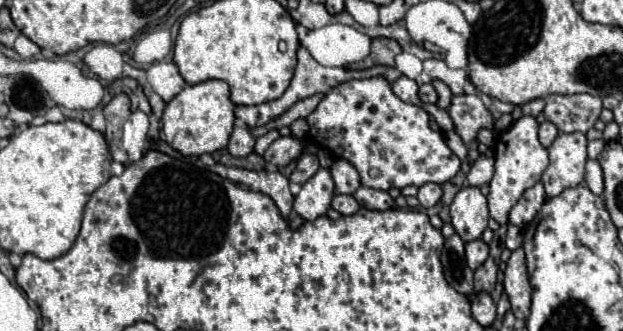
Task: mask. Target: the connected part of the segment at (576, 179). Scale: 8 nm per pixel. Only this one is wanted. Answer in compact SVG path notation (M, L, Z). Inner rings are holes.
M581 132L559 134L549 148L549 166L543 172L545 198L555 198L567 188L575 188L585 180L588 160L587 138Z

